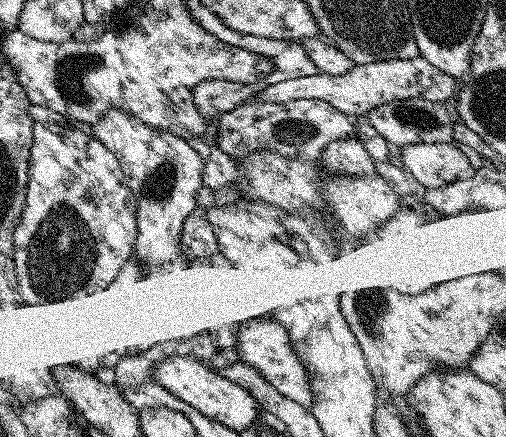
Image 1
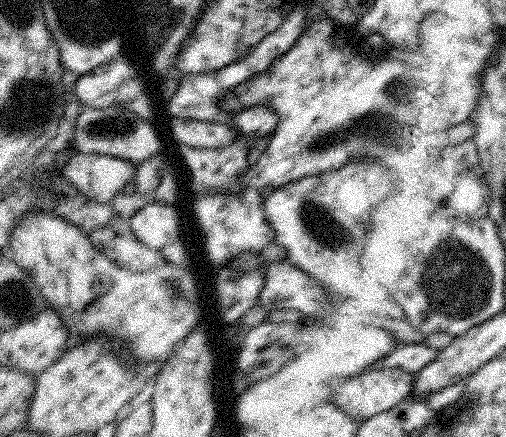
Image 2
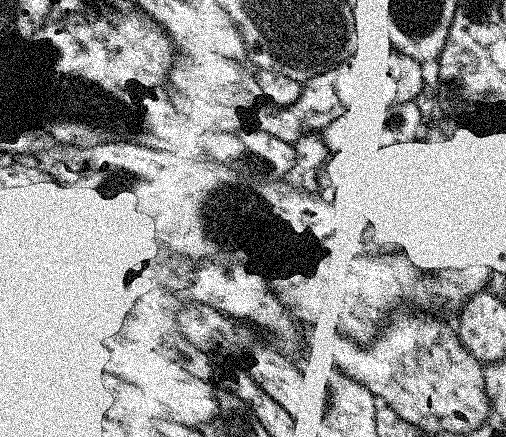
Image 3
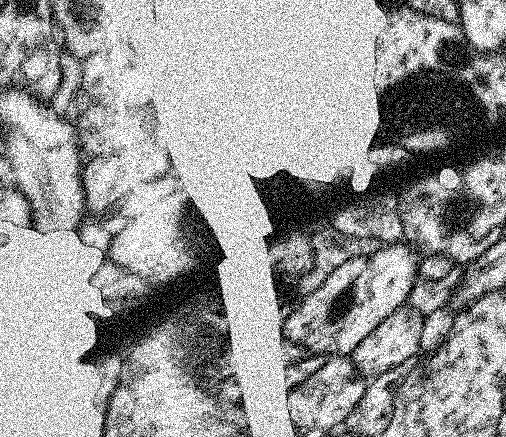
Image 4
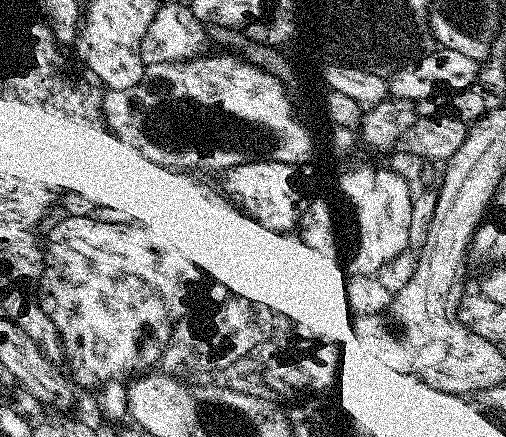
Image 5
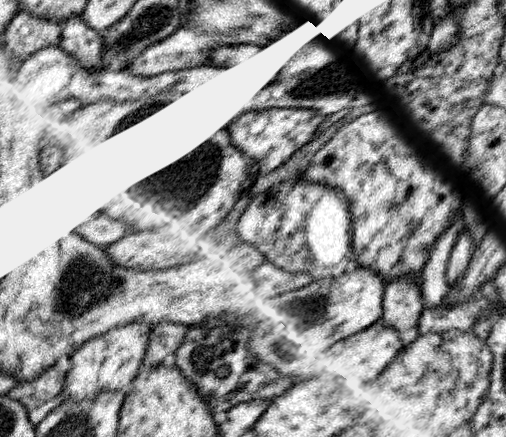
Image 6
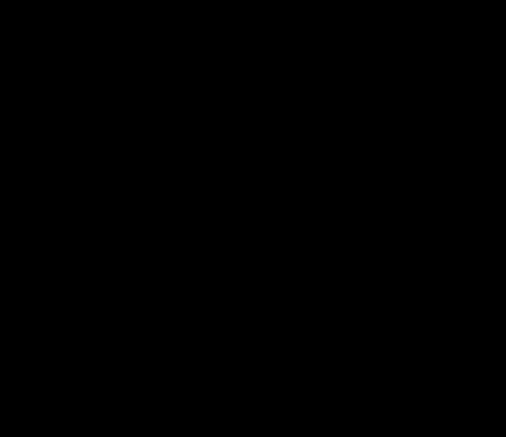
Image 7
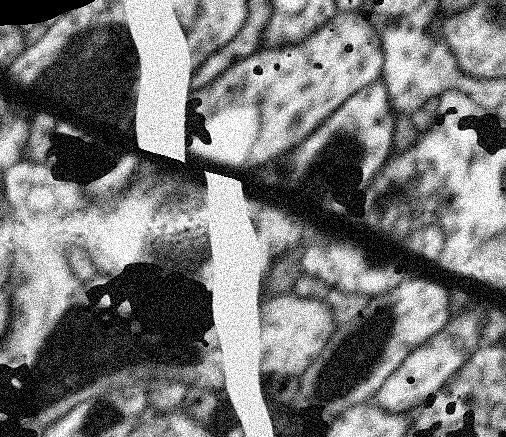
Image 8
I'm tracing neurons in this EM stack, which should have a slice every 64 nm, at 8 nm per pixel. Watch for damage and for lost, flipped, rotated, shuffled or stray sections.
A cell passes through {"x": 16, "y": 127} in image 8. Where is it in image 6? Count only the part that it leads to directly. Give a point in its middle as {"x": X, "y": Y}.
{"x": 26, "y": 36}

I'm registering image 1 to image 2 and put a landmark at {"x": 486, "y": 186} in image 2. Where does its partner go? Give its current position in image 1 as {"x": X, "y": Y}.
{"x": 29, "y": 162}

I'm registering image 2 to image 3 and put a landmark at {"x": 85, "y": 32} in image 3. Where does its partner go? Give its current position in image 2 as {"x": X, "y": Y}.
{"x": 358, "y": 67}

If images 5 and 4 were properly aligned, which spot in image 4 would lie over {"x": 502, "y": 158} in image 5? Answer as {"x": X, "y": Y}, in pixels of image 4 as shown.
{"x": 40, "y": 208}

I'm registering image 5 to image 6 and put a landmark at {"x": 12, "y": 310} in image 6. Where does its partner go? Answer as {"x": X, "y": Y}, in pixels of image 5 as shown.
{"x": 455, "y": 342}

